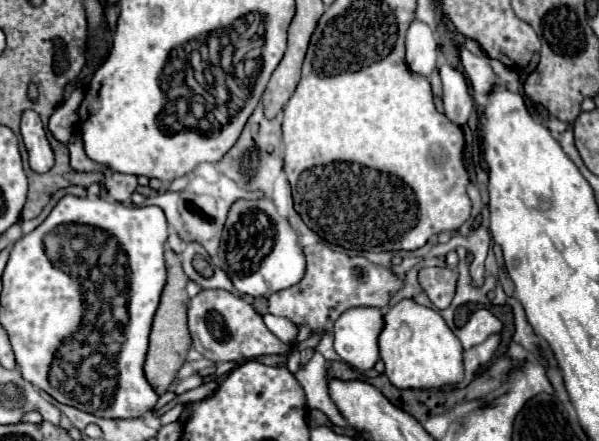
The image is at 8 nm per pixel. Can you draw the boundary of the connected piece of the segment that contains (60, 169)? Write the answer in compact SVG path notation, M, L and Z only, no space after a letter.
M49 133L49 143L55 153L55 165L45 175L35 175L33 171L27 169L29 197L27 197L27 203L21 211L21 219L35 219L43 211L43 207L49 203L51 195L63 187L69 187L69 185L89 187L91 183L99 183L103 179L103 173L77 173L77 171L73 171L69 165L67 147L61 145L51 133Z

